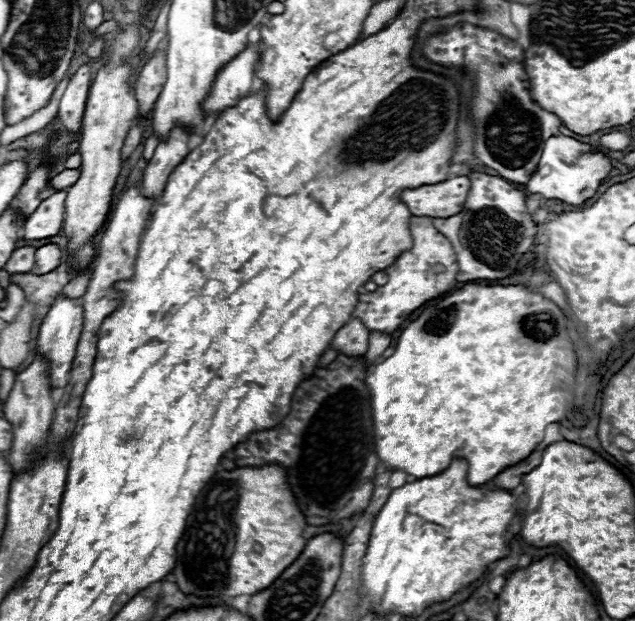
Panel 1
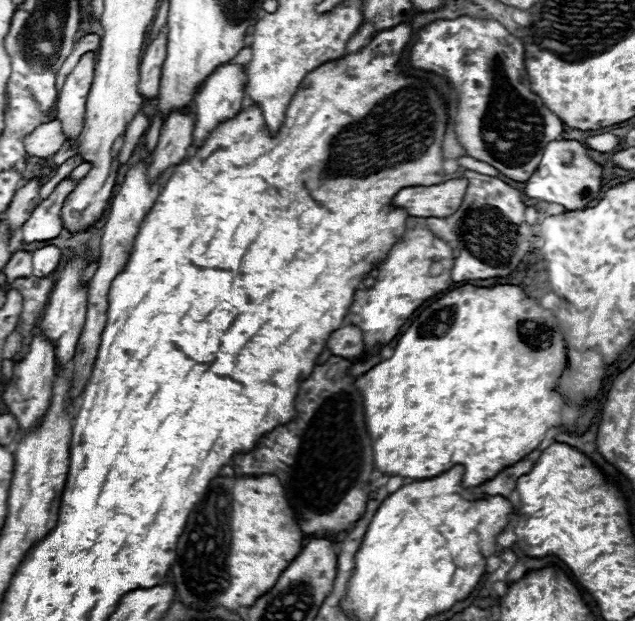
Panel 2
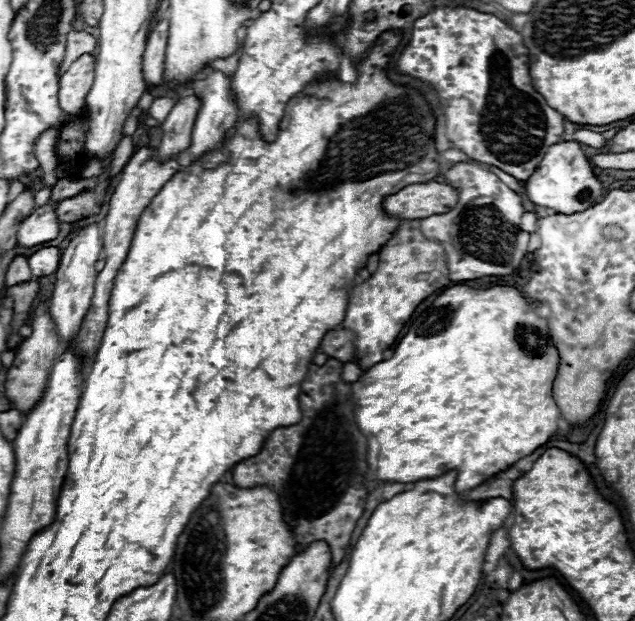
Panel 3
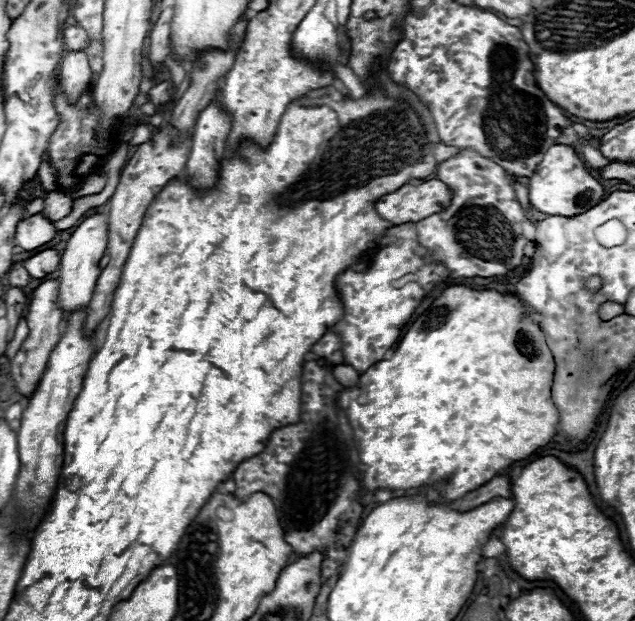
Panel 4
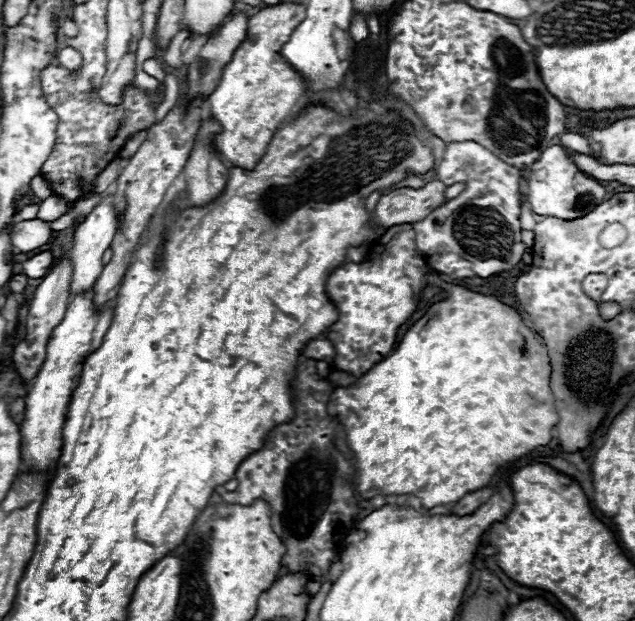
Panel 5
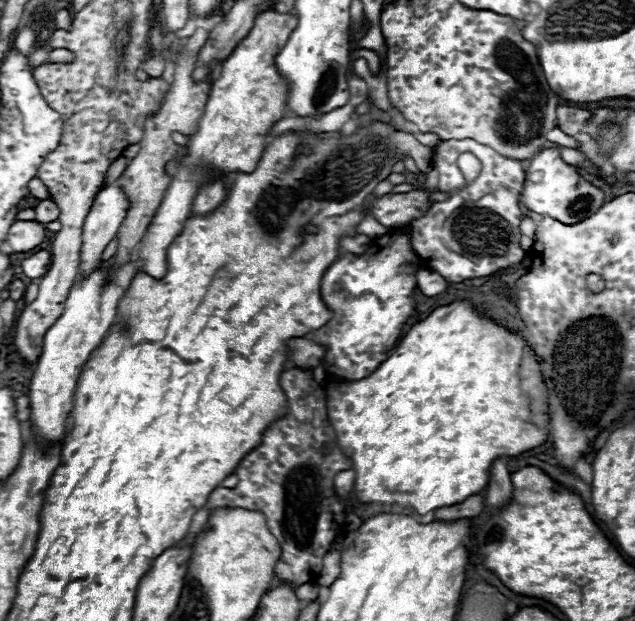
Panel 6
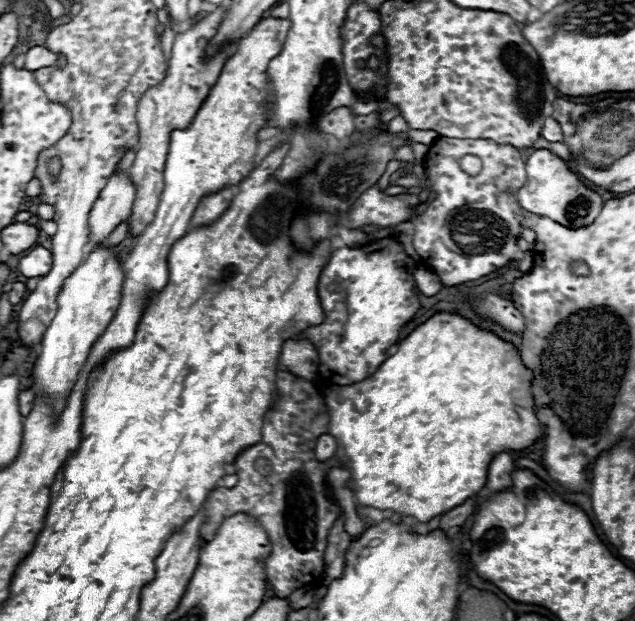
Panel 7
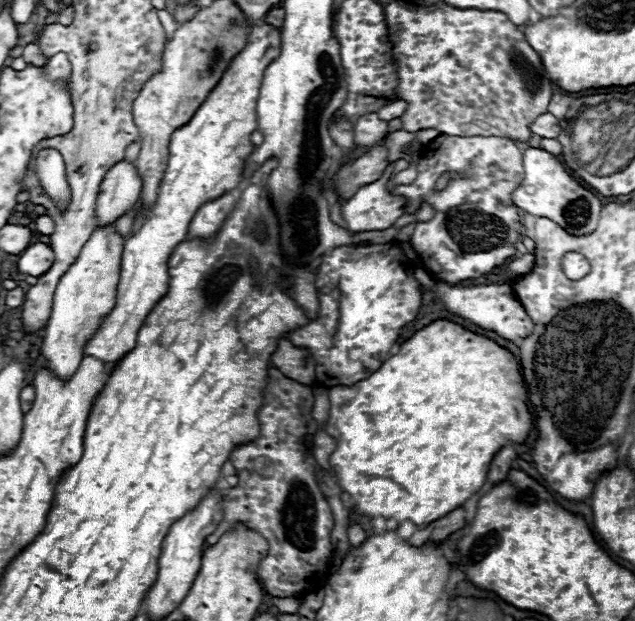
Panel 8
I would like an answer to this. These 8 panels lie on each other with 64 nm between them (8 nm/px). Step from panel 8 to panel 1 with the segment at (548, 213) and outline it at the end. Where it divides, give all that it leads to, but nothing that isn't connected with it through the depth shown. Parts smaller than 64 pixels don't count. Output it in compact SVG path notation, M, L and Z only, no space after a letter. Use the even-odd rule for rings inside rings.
M552 136L552 140L546 140L544 144L538 170L530 176L526 192L540 194L546 200L560 200L570 206L580 206L596 194L600 182L608 176L608 172L610 172L610 160L604 154L592 152L588 144L582 144L574 138Z

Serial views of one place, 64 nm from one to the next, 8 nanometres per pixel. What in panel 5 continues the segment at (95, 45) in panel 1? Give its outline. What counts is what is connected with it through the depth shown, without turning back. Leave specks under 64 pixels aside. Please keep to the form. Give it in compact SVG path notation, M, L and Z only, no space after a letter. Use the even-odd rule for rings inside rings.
M62 48L62 50L56 54L56 58L58 58L58 64L62 64L64 68L72 68L72 70L82 64L82 56L80 56L80 52L76 52L74 48Z

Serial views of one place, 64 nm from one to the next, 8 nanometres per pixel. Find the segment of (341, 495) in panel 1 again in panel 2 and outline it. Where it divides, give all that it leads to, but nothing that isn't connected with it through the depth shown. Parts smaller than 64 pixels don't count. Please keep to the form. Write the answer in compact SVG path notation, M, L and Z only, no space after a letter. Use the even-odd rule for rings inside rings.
M332 356L326 364L314 366L312 374L300 384L296 396L296 420L264 434L254 452L238 454L230 460L238 478L274 474L282 482L286 498L300 520L298 526L306 538L332 538L354 524L366 510L372 474L372 440L364 428L364 408L354 378L348 374L350 366L352 362L340 356Z

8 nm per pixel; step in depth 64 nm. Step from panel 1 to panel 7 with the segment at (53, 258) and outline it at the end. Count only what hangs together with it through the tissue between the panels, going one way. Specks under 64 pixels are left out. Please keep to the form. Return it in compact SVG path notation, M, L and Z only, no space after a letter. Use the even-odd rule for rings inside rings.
M32 246L30 252L20 260L18 268L26 278L36 278L48 274L52 266L52 252L44 246Z

